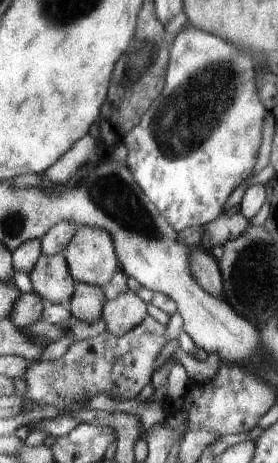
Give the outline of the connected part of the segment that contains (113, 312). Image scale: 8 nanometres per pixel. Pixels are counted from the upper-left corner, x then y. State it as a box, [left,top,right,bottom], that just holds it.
[104,291,146,336]

